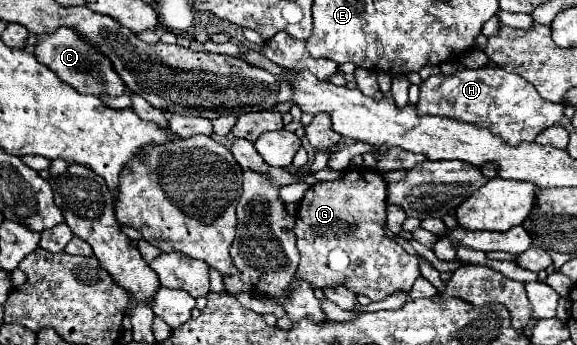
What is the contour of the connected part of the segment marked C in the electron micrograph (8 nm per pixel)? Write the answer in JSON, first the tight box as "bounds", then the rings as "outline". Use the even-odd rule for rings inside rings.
{"bounds":[34,28,126,96],"outline":[[[62,28],[62,30],[56,30],[54,34],[42,34],[34,56],[38,62],[48,66],[62,82],[68,82],[80,94],[98,96],[100,92],[106,92],[110,96],[120,96],[126,90],[124,82],[120,82],[120,76],[112,70],[112,64],[108,62],[108,58],[104,58],[104,54],[100,54],[92,44],[84,42],[74,30]]]}

